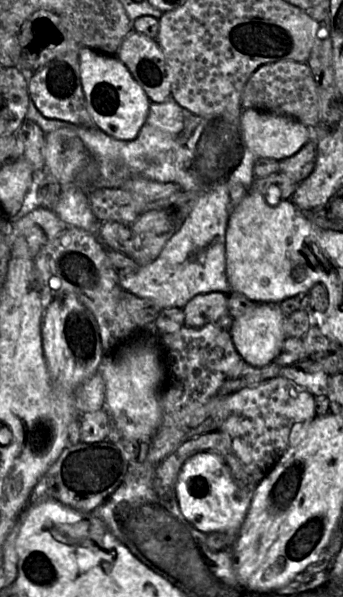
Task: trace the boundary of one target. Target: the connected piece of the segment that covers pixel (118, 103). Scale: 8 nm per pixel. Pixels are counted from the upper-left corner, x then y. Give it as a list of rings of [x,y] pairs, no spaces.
[[[81,48],[78,54],[85,104],[94,124],[116,140],[134,140],[147,122],[151,101],[116,55]]]

